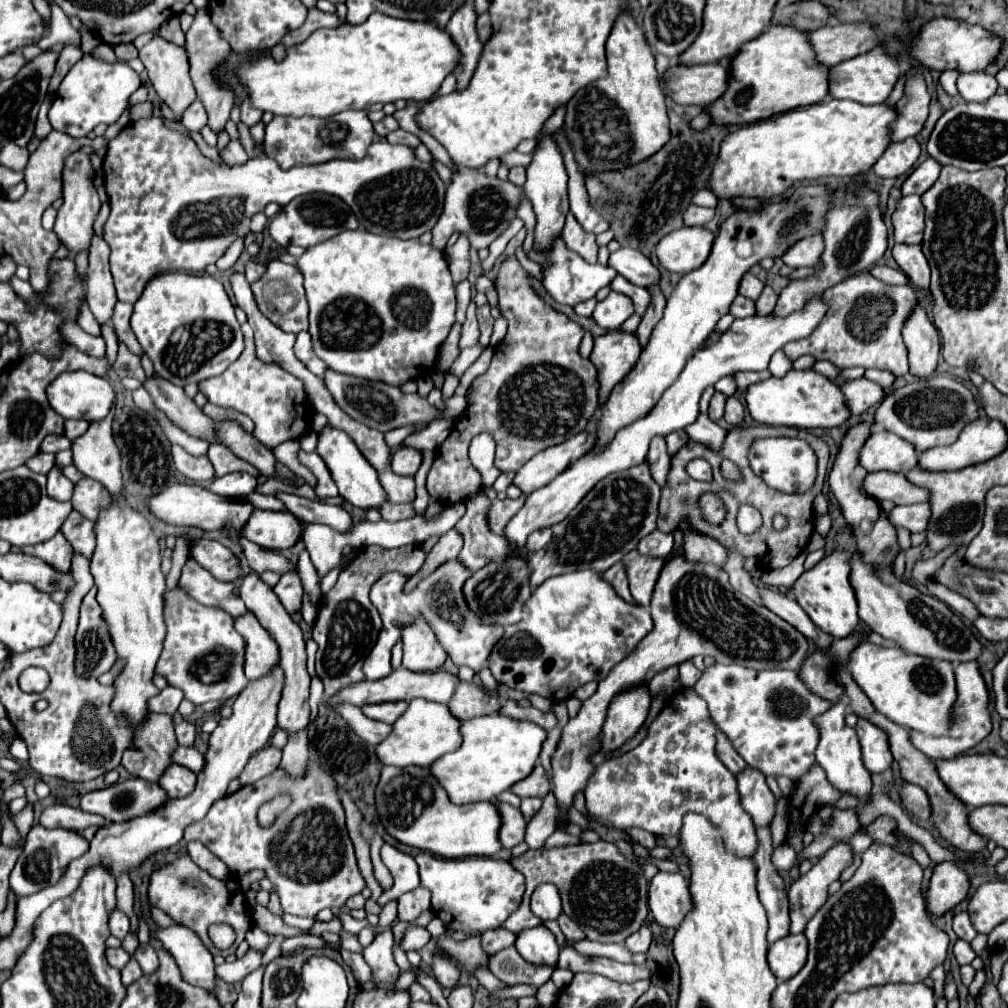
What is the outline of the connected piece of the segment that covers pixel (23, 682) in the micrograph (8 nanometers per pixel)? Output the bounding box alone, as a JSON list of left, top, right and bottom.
[19,667,50,692]

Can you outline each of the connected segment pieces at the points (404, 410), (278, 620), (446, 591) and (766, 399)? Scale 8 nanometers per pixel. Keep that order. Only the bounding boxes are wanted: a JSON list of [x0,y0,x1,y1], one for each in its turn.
[[326,370,467,432],[240,574,310,736],[364,558,504,680],[746,370,850,428]]

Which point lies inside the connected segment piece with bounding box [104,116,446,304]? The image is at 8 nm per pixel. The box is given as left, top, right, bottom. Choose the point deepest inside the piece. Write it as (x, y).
(172, 209)

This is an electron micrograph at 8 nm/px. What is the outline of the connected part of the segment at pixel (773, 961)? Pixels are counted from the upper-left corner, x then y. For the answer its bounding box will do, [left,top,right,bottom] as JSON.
[768,934,808,982]

